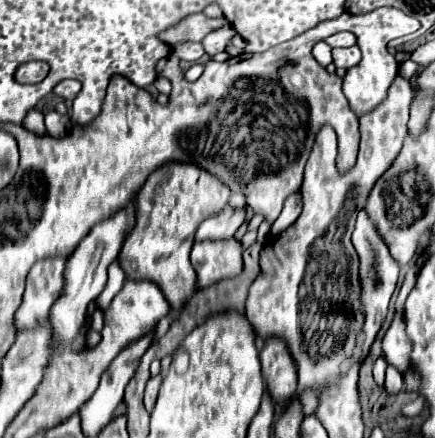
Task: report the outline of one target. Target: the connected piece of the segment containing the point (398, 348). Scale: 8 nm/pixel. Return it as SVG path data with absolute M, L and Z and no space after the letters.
M396 313L390 331L386 331L382 340L383 356L389 365L392 365L404 373L410 367L410 353L412 353L412 343L406 335L406 323L402 313Z

